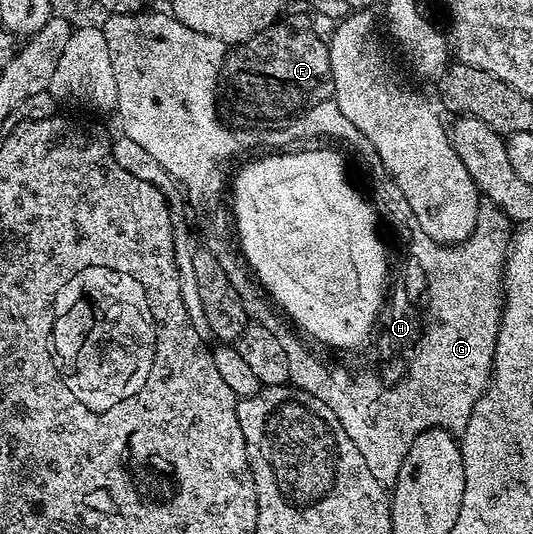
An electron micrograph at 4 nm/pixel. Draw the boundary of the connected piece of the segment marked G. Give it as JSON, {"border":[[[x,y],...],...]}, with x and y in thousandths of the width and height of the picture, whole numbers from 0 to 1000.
{"border":[[[912,380],[897,393],[886,440],[876,451],[859,453],[859,474],[814,474],[814,466],[795,478],[784,474],[784,481],[795,481],[792,496],[807,504],[807,549],[814,549],[814,579],[829,579],[829,586],[811,588],[803,618],[807,631],[797,631],[799,646],[790,646],[790,655],[782,659],[769,706],[754,713],[737,734],[724,736],[717,745],[717,758],[664,762],[655,768],[657,781],[642,781],[642,798],[645,807],[653,807],[653,822],[668,830],[675,852],[683,852],[683,867],[690,867],[690,882],[698,882],[698,891],[715,908],[732,912],[745,901],[758,852],[765,852],[765,837],[773,837],[780,815],[799,803],[839,803],[844,811],[865,815],[893,755],[919,723],[927,695],[931,627],[946,569],[949,478],[957,470],[959,449],[957,408],[931,386]]]}

